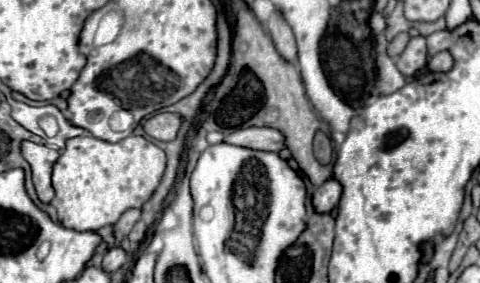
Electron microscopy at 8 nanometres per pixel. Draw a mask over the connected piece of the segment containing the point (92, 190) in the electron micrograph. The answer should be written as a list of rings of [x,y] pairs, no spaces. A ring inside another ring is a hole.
[[[130,135],[118,143],[108,143],[96,137],[74,137],[66,141],[66,149],[54,163],[52,185],[58,203],[58,221],[74,231],[96,231],[104,225],[114,225],[128,209],[140,209],[158,189],[166,169],[166,153],[152,141]]]

